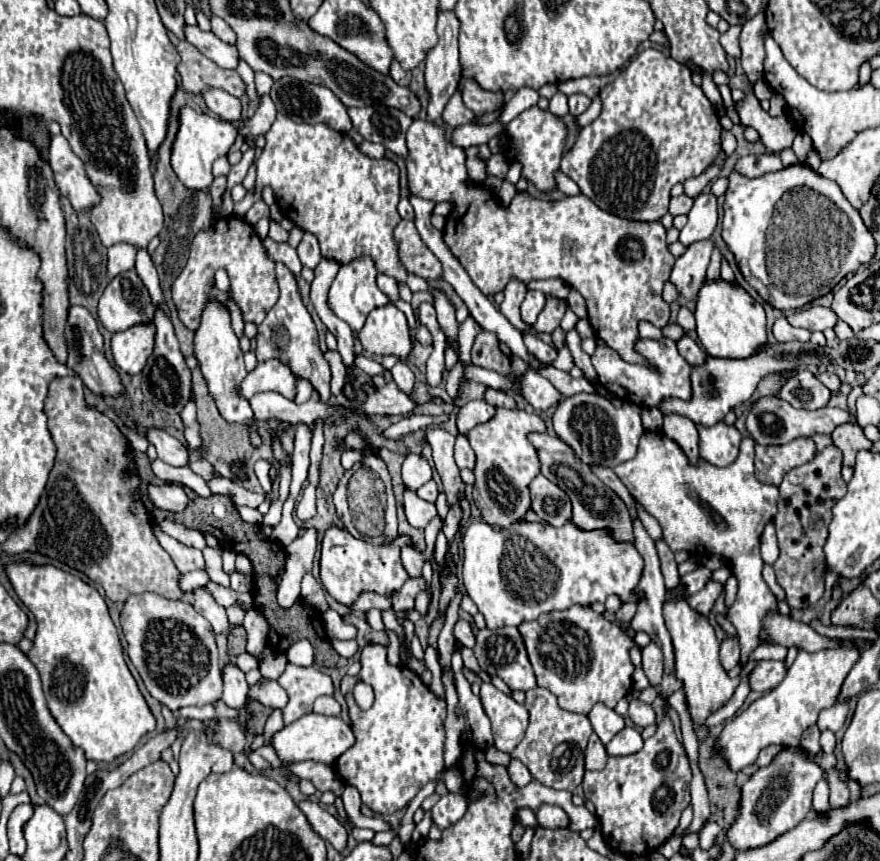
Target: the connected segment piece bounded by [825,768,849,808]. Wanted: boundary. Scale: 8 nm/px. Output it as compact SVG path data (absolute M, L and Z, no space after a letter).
M835 768L831 770L825 770L827 772L827 780L829 780L829 788L831 788L831 806L833 808L839 808L839 806L845 806L849 802L849 790L843 782L839 782L839 774L835 772Z

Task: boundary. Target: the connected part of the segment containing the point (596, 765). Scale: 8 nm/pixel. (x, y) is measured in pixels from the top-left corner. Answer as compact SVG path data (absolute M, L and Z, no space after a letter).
M591 734L587 750L585 750L585 768L587 770L603 770L607 764L607 758L609 758L609 754L605 752L605 746L601 744L601 740L595 734Z

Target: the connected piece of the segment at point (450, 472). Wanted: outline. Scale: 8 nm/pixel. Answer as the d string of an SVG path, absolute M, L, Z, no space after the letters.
M429 428L425 432L425 438L433 450L433 460L435 460L435 468L441 476L443 482L443 490L447 494L447 502L453 504L457 500L457 494L465 490L465 484L459 476L459 468L453 460L453 444L455 444L455 436L451 436L445 428Z

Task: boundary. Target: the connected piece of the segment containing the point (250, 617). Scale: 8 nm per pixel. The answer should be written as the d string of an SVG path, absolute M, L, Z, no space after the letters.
M249 610L245 614L243 628L247 630L247 652L251 656L255 656L257 660L261 660L263 650L265 650L265 642L267 642L267 634L269 634L267 620L257 610Z

